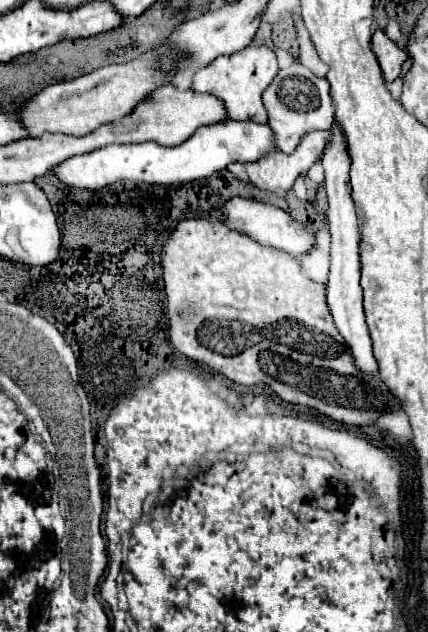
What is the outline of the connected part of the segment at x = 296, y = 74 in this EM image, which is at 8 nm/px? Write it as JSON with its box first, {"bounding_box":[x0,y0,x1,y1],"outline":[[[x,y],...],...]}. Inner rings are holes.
{"bounding_box":[262,62,334,154],"outline":[[[294,62],[290,68],[284,68],[276,74],[272,84],[262,94],[264,108],[268,112],[268,126],[274,132],[274,142],[278,150],[290,154],[300,138],[312,130],[330,130],[334,110],[332,110],[332,98],[330,98],[330,86],[328,80],[322,80],[314,76],[306,66],[300,62]]]}

